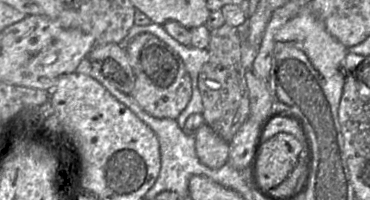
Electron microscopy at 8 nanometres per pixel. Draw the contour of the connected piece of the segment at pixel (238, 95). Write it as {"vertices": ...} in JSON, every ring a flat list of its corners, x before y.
{"vertices":[[224,23,210,31,209,60,200,69,198,89,203,101,204,122,224,141,230,142,250,114,246,70,241,60,241,37,236,27]]}

